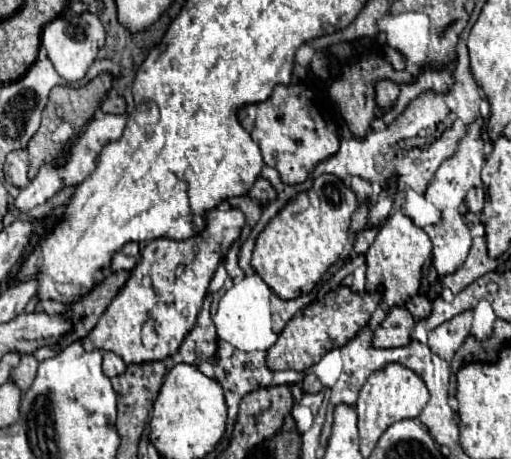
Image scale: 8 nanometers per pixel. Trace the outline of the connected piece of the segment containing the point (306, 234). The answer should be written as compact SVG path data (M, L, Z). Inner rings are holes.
M328 174L318 176L312 190L300 192L258 236L252 254L252 268L282 300L292 300L312 292L344 252L356 210L356 194L346 188L342 180Z

